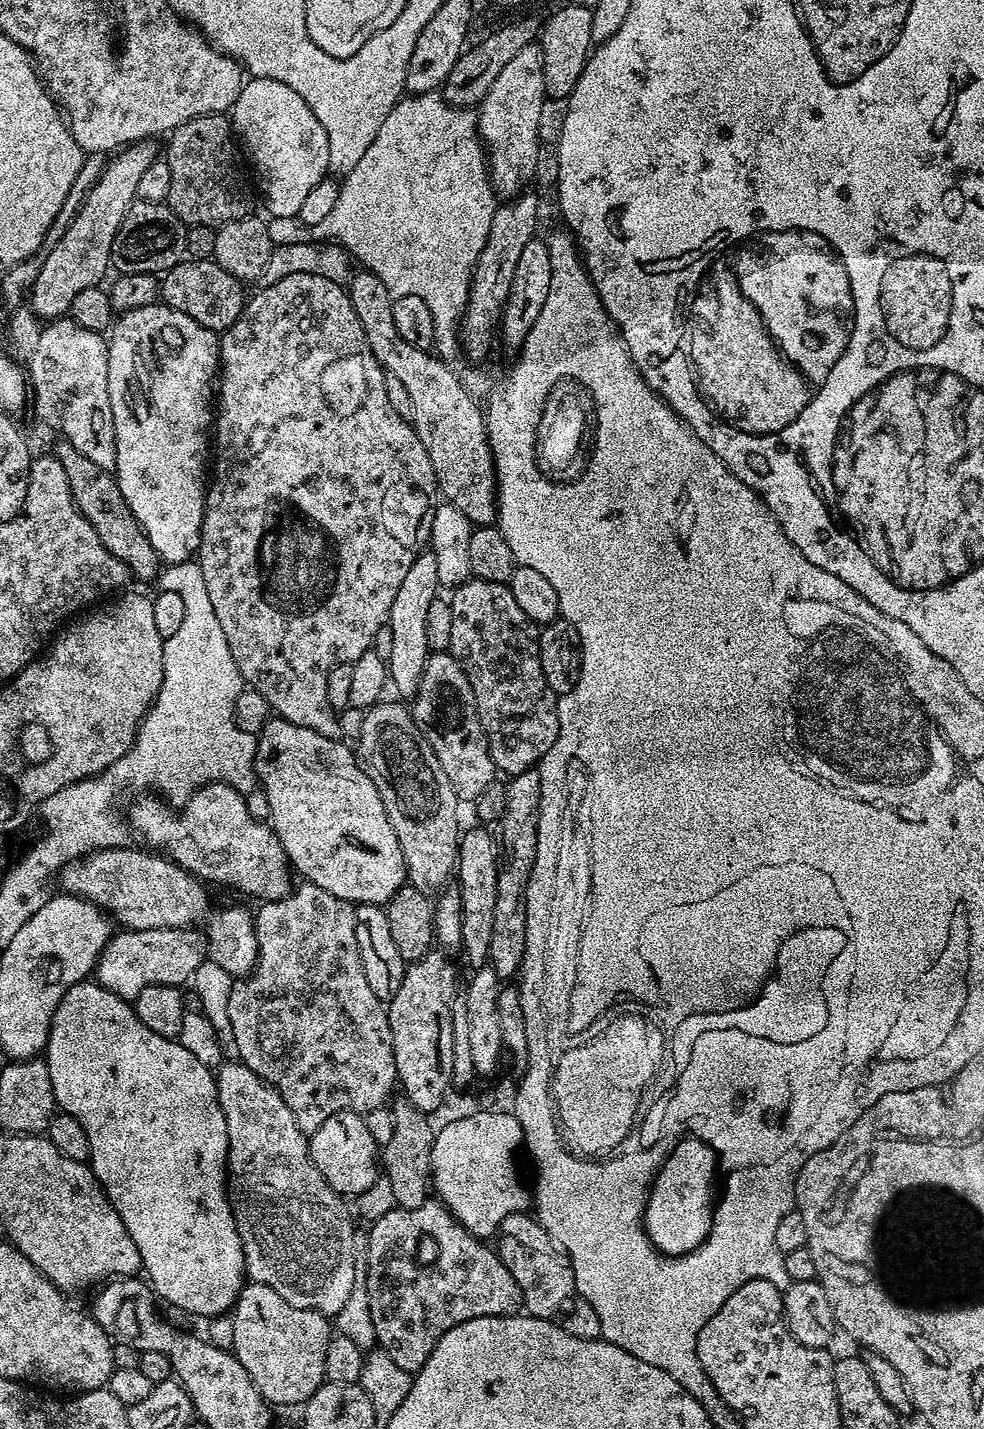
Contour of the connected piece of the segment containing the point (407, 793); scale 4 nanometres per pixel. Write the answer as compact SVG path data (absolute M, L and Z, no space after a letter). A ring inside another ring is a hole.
M381 702L367 709L363 716L364 721L360 724L358 759L370 782L374 782L382 798L382 806L386 806L390 826L394 826L398 846L402 846L407 883L429 894L439 893L449 887L456 870L456 855L460 849L462 835L461 801L456 799L454 786L450 786L450 778L446 778L446 770L442 770L442 762L438 762L438 754L434 754L430 742L426 742L416 719L405 705L403 708L400 704Z

